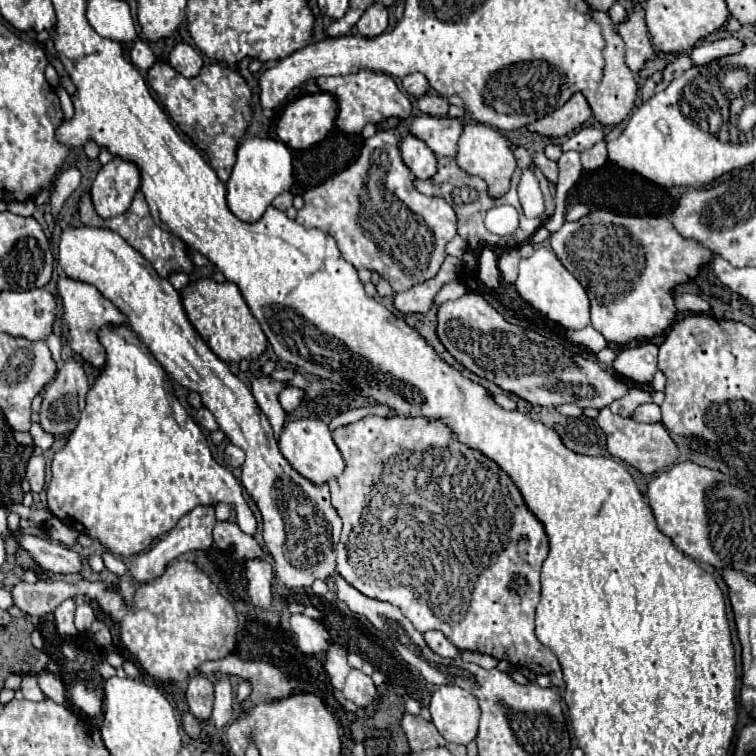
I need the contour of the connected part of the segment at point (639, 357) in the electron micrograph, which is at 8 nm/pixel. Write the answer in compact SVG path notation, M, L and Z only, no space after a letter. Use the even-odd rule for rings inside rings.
M641 343L637 347L625 347L611 363L611 369L625 379L631 379L635 383L651 383L657 373L657 345L653 343Z

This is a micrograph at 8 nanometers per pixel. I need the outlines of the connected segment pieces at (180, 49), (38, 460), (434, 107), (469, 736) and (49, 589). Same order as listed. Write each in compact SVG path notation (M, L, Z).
M177 43L167 57L169 65L183 77L195 77L203 65L201 55L187 43Z
M33 455L29 459L29 463L27 463L25 477L31 483L31 491L33 493L39 493L43 489L43 483L45 483L45 457Z
M425 93L423 97L417 99L417 105L427 115L447 115L447 111L449 111L447 99L443 99L435 93Z
M443 685L433 693L429 709L433 725L445 741L469 745L477 737L481 711L473 693L457 685Z
M37 581L37 583L17 583L11 593L13 593L13 601L15 605L27 613L27 615L35 615L35 617L43 617L47 613L53 613L55 607L65 601L67 597L75 597L75 595L83 595L83 585L87 581L79 581L75 585L65 583L65 581Z

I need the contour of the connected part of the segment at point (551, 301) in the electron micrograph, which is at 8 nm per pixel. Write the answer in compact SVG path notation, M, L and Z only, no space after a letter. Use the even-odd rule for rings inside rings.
M537 247L531 257L521 259L519 277L515 281L515 287L517 287L517 293L529 305L533 305L547 319L551 319L553 323L557 323L565 329L583 329L591 323L591 303L589 303L587 291L563 267L563 263L557 259L557 255L547 247Z

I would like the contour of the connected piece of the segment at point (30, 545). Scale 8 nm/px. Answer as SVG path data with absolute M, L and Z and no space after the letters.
M25 533L17 535L15 539L47 571L77 573L81 569L81 557L73 549L61 543L53 543L51 539L25 535Z

